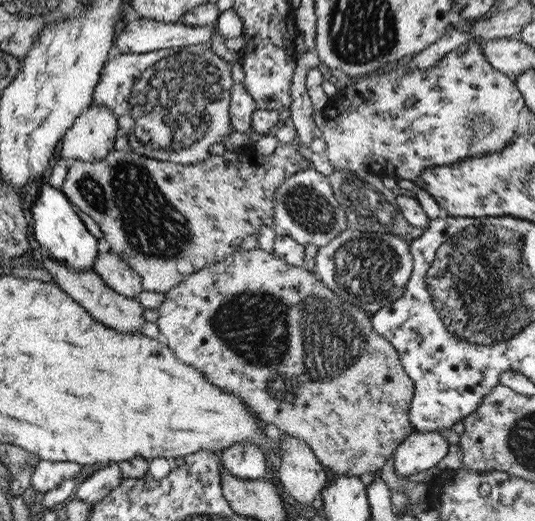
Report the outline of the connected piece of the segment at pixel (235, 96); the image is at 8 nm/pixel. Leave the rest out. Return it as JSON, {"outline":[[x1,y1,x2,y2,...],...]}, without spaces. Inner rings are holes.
{"outline":[[233,82,230,87,230,104,228,116,233,130,255,137,251,127,251,114,254,112,255,102,246,92,241,83]]}

